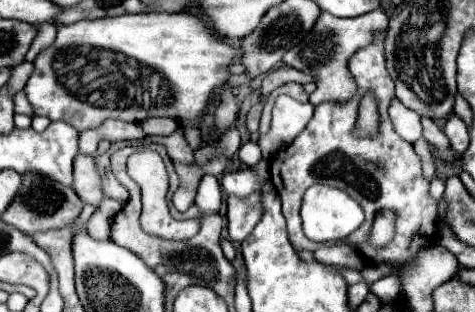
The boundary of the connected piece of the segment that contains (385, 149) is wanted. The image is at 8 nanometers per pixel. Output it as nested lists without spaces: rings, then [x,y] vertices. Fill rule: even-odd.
[[[385,32],[375,34],[375,40],[371,46],[359,50],[351,60],[349,60],[349,70],[353,74],[353,78],[357,80],[357,94],[353,96],[353,100],[343,102],[343,104],[335,104],[335,102],[323,102],[315,108],[315,114],[311,118],[311,122],[307,124],[307,128],[287,146],[283,148],[271,162],[271,182],[277,190],[277,194],[281,196],[283,202],[283,216],[287,220],[287,230],[289,230],[289,240],[295,248],[305,248],[305,250],[317,250],[321,244],[313,244],[301,228],[301,216],[299,216],[299,208],[301,208],[301,198],[305,194],[305,190],[311,184],[329,184],[329,186],[337,186],[341,190],[345,190],[349,196],[353,196],[365,210],[365,222],[363,226],[353,232],[351,236],[345,238],[345,244],[351,246],[359,246],[361,256],[365,256],[371,262],[391,262],[397,264],[399,270],[397,274],[401,274],[401,270],[405,270],[417,256],[417,252],[429,244],[435,242],[435,230],[437,230],[437,204],[435,200],[429,196],[429,182],[421,176],[421,160],[413,150],[413,144],[405,142],[393,128],[387,108],[391,98],[395,98],[395,90],[393,90],[393,80],[385,68],[385,56],[383,56],[383,42],[385,42]],[[367,92],[373,92],[375,100],[377,100],[377,112],[379,112],[379,134],[373,140],[359,140],[355,136],[355,122],[357,122],[357,106],[359,106],[359,98],[365,96]],[[379,210],[393,210],[395,214],[395,238],[393,242],[389,242],[383,248],[373,248],[367,246],[367,238],[371,232],[371,224],[373,218]],[[419,234],[421,242],[413,242],[413,236]]]

